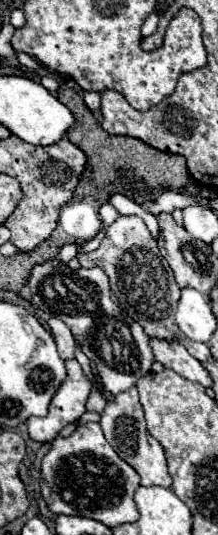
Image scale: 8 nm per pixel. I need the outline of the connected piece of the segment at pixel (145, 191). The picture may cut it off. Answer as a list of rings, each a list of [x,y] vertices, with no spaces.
[[[64,79],[58,89],[58,101],[64,103],[76,119],[76,123],[68,131],[68,139],[74,145],[78,145],[88,157],[86,169],[82,173],[86,183],[78,183],[74,191],[74,201],[86,201],[94,207],[100,207],[102,203],[108,201],[112,193],[122,193],[134,203],[142,205],[144,201],[152,201],[160,197],[166,189],[180,191],[182,187],[188,185],[190,175],[186,169],[186,159],[182,155],[164,153],[134,137],[106,133],[102,125],[96,121],[96,117],[92,115],[92,111],[86,107],[82,93],[84,91],[78,87],[78,83],[74,83],[74,79]]]

